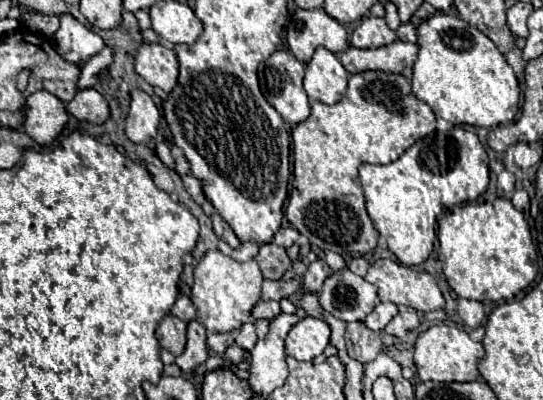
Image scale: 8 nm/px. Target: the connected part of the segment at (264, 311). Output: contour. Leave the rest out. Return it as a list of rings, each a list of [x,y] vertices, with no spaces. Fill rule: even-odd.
[[[260,300],[254,308],[252,308],[252,318],[254,320],[260,320],[260,318],[274,318],[274,312],[272,312],[272,306],[270,306],[270,302],[264,302],[264,300]]]

